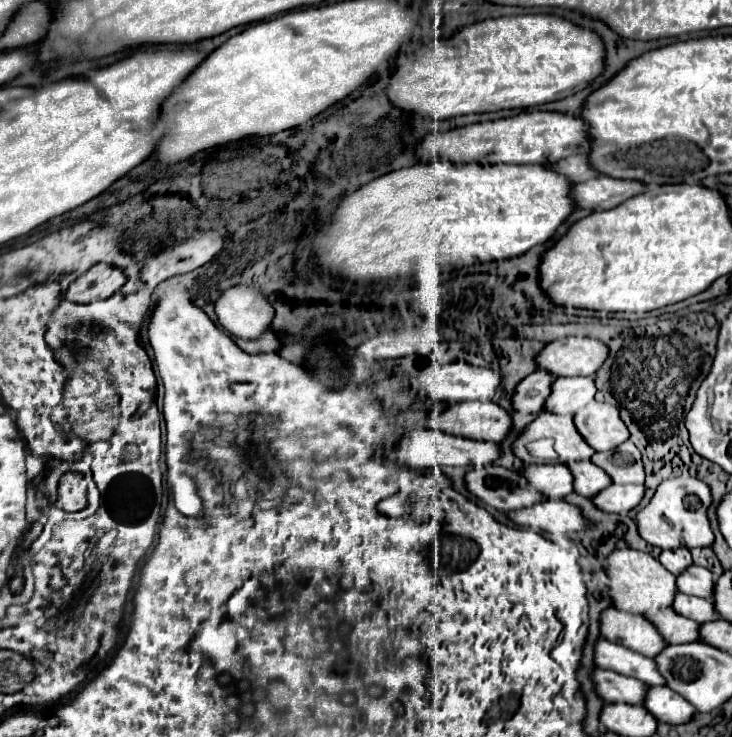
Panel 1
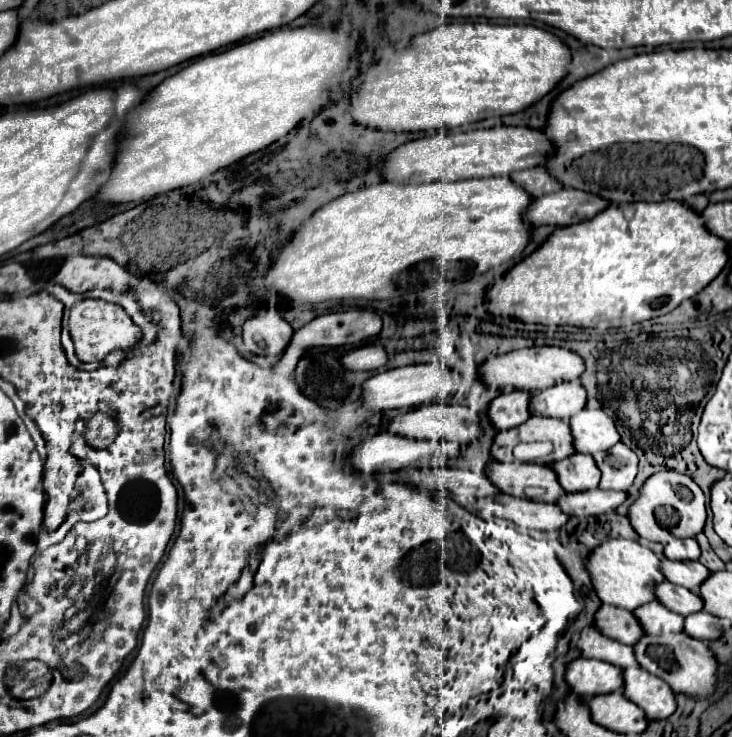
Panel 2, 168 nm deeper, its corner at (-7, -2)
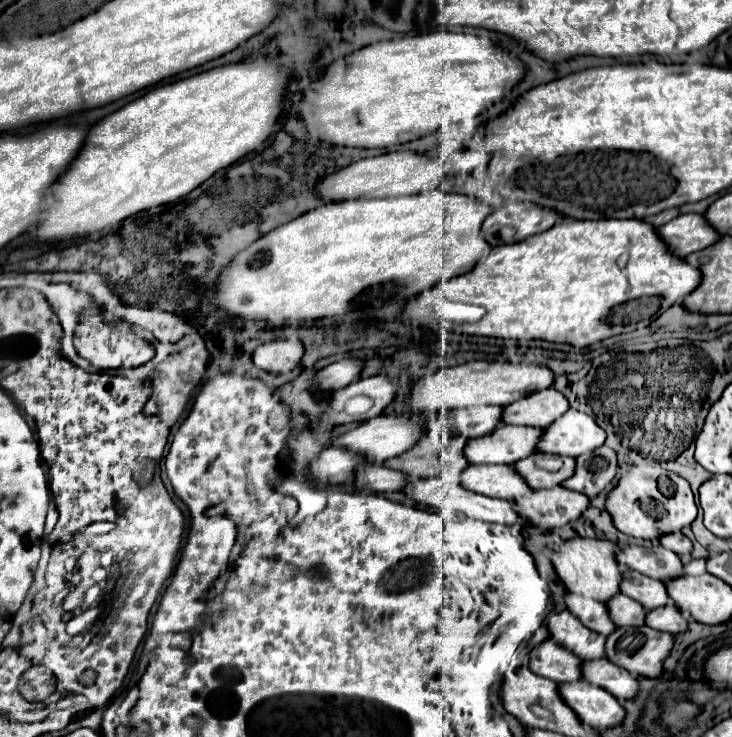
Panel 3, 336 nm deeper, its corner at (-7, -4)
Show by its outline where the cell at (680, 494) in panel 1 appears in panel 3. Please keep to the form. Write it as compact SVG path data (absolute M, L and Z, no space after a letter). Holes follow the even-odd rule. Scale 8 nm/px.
M636 464L630 466L628 472L618 480L614 490L610 490L606 498L606 512L612 516L612 524L634 538L642 540L656 540L668 532L682 530L684 526L692 524L692 520L698 514L698 508L694 504L694 494L690 490L690 484L678 476L676 472L670 472L670 494L660 492L658 478L668 474L660 466L654 464Z

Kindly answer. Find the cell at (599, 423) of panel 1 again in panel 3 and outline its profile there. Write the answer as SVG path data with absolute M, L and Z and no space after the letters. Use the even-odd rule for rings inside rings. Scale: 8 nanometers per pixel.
M568 410L560 420L554 420L544 428L538 452L560 454L560 456L580 456L602 446L606 440L604 430L584 412Z

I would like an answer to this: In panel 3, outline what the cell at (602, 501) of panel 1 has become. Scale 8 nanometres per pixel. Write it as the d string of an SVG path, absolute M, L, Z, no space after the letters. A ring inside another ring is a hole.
M560 486L532 490L524 500L514 500L514 504L528 516L530 526L548 530L574 522L588 508L588 496Z

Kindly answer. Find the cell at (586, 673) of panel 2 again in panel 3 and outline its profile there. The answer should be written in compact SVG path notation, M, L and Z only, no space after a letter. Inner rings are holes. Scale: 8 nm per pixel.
M552 638L544 640L530 652L528 668L554 682L574 682L582 678L580 658L558 646Z

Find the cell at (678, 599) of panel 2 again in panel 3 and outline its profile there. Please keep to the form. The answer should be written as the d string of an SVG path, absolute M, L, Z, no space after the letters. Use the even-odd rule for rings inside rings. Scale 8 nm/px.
M628 572L628 576L624 576L624 584L620 584L620 592L632 600L644 604L644 608L648 608L648 610L670 602L664 582L652 580L640 572Z

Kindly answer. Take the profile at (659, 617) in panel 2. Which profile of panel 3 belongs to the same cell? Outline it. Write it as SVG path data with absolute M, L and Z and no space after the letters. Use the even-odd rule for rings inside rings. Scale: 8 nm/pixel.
M620 594L614 596L612 600L606 600L608 606L608 616L612 614L612 622L616 626L642 626L644 624L644 616L646 616L646 608L642 608L636 600Z

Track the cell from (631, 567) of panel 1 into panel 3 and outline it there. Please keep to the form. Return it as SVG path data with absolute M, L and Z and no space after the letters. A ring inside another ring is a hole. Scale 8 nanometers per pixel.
M572 538L564 540L556 548L556 556L552 560L552 566L556 568L558 580L564 584L568 592L588 596L598 602L606 602L614 594L620 594L618 580L620 580L620 568L614 560L614 548L616 544L610 540L592 540L592 538Z

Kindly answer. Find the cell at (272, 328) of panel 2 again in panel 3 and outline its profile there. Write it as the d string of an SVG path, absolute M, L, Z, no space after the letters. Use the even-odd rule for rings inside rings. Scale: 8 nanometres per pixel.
M274 340L254 352L254 364L272 374L286 374L300 366L304 346L298 340Z

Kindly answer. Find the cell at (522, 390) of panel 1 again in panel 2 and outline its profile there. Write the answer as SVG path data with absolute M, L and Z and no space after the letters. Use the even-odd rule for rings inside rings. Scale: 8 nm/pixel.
M526 390L502 392L498 398L490 402L488 416L498 430L516 428L530 418L530 406L528 406L530 400L532 400L532 394Z

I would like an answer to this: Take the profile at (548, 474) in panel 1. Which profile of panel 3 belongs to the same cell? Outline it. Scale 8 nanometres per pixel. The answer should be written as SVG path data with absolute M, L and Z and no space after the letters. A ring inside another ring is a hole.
M504 464L468 466L460 474L460 484L470 492L490 498L502 498L510 502L530 492L522 476L518 476L512 466L504 466Z

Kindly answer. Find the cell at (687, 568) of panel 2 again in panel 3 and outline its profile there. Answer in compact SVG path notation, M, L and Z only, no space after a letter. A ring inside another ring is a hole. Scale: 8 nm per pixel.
M618 546L620 552L616 552L616 558L624 568L636 570L644 576L650 576L654 580L670 580L676 576L682 576L684 568L680 558L666 550L664 546Z

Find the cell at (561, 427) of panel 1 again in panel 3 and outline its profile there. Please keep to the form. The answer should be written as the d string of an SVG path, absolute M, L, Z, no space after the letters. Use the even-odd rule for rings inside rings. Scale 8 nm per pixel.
M498 426L494 432L474 438L466 444L468 464L514 464L536 452L540 428L532 426Z

